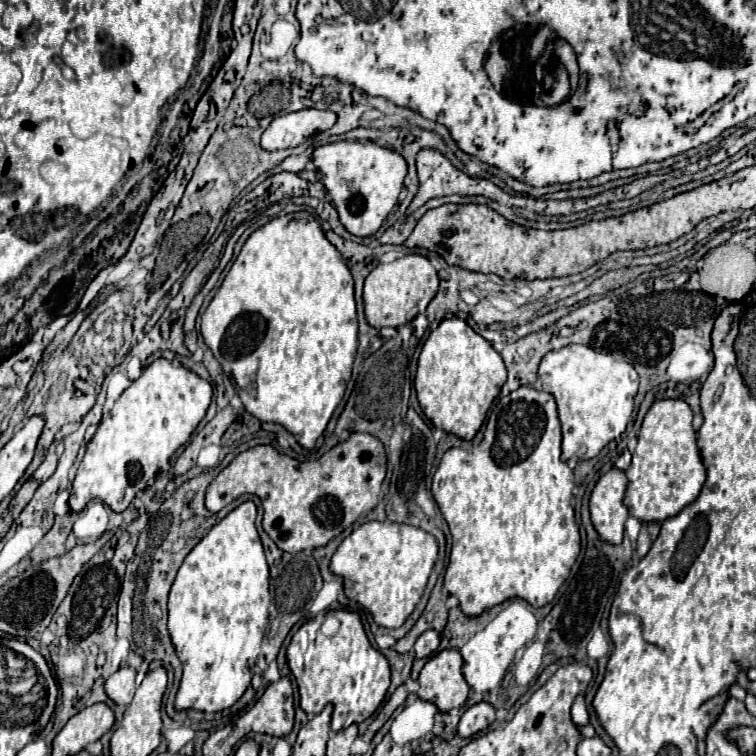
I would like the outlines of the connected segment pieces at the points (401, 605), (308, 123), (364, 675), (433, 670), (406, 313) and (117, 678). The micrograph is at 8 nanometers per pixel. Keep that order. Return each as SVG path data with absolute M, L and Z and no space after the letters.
M366 522L340 542L330 560L330 572L344 578L346 598L370 610L378 626L398 628L418 604L436 558L436 538L422 528L394 522Z
M298 110L284 116L276 116L262 134L264 150L294 148L306 142L312 134L328 130L336 124L336 112L332 110Z
M336 610L336 618L340 620L340 630L336 636L324 636L320 632L324 616L326 614L318 614L296 630L286 658L298 682L300 708L306 714L320 714L326 704L332 704L332 730L338 732L354 722L364 722L381 706L390 686L390 666L386 656L366 638L364 626L356 612Z
M458 650L434 654L418 676L418 698L436 704L440 712L460 708L468 698L468 684L462 676L462 656Z
M408 254L390 264L378 264L364 282L366 320L374 328L404 324L412 316L424 312L430 300L436 296L436 292L438 292L438 272L432 268L426 256Z
M124 666L120 668L118 672L114 672L106 684L104 684L104 690L106 690L106 696L120 704L120 706L126 706L132 702L134 698L134 692L136 692L136 684L134 684L134 676L136 676L136 670Z

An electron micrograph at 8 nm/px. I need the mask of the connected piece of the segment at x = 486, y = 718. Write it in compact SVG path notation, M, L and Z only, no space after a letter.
M478 702L474 706L470 706L462 718L460 718L460 724L458 724L458 736L462 738L470 738L482 730L486 730L492 722L494 722L494 706L488 704L488 702Z

